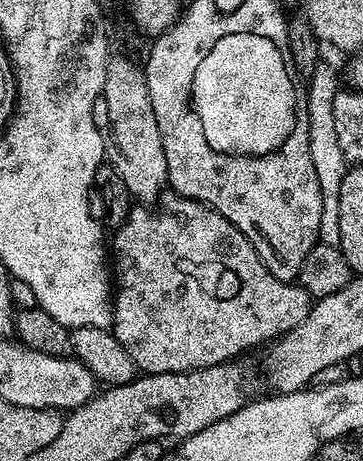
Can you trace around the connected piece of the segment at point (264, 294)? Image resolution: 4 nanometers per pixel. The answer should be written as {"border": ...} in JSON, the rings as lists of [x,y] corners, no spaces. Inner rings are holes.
{"border":[[[175,193],[161,194],[158,206],[152,210],[133,206],[110,239],[111,254],[116,254],[110,330],[141,372],[182,373],[227,363],[251,347],[271,344],[306,321],[314,302],[308,290],[295,282],[278,281],[266,269],[252,242],[222,213],[207,203]]]}

